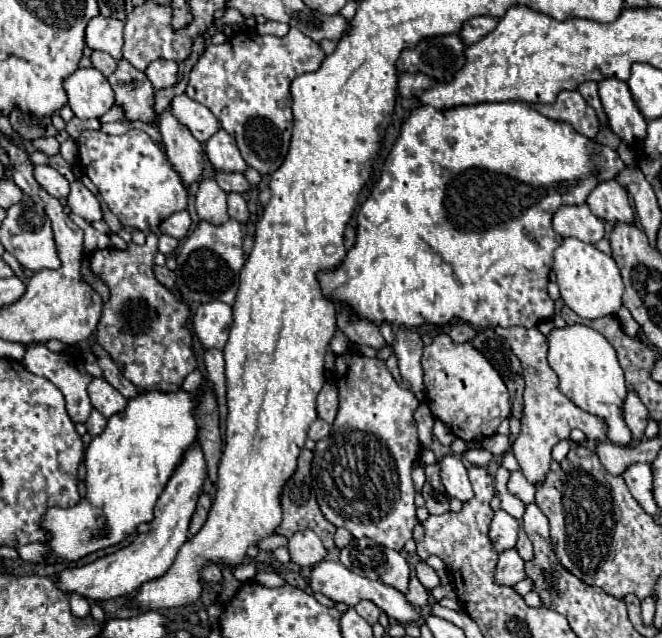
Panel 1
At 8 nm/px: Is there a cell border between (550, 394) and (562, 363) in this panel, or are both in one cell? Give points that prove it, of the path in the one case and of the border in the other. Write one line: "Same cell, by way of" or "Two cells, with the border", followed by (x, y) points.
Two cells, with the border (548, 340), (548, 365), (550, 365), (550, 369), (554, 371), (557, 377), (558, 389), (576, 405)

